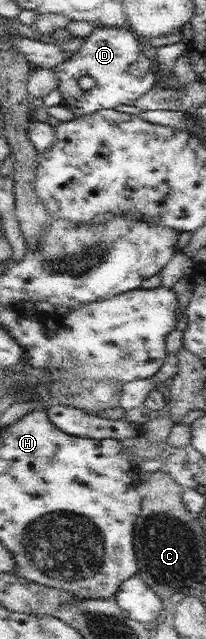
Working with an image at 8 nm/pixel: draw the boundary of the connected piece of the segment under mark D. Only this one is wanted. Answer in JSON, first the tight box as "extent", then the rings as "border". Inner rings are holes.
{"extent":[52,27,160,118],"border":[[[97,27],[71,59],[52,70],[61,79],[65,96],[63,104],[75,111],[78,118],[118,105],[134,105],[146,93],[160,86],[154,61],[148,58],[139,38],[129,28]],[[86,76],[96,81],[96,86],[88,91],[80,85],[80,79]]]}

